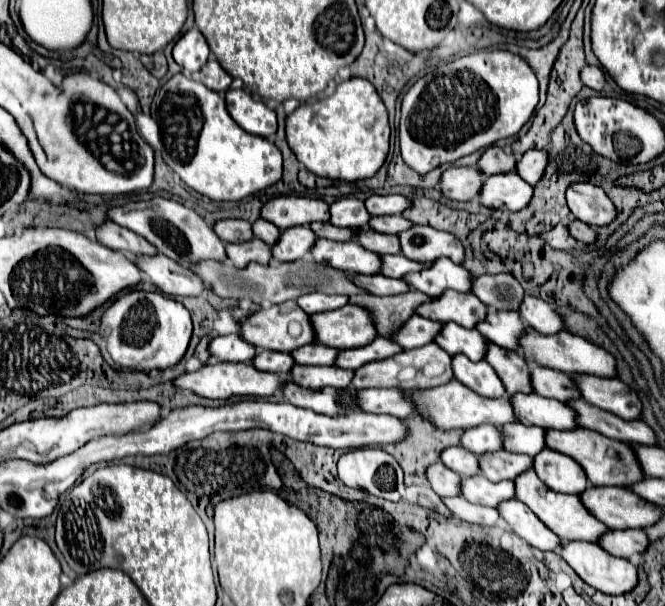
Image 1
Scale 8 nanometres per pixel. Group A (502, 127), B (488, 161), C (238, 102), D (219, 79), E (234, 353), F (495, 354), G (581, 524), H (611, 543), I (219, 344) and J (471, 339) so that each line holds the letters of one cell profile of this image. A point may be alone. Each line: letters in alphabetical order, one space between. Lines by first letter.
A
B
C
D
E I
F
G
H
J

